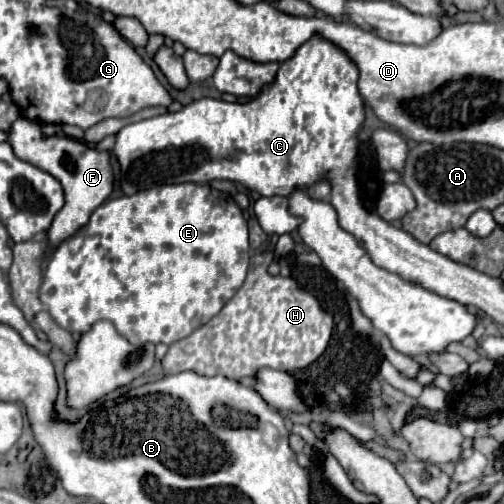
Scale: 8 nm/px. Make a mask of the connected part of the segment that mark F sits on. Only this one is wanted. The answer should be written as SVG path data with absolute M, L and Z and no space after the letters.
M17 118L11 124L9 140L13 146L13 152L19 160L25 160L43 172L49 172L53 178L57 178L65 192L65 204L55 214L53 224L47 230L47 238L51 248L57 248L65 238L73 236L77 230L81 230L95 208L99 208L113 192L115 188L115 172L111 154L107 150L97 150L93 144L85 144L83 140L75 140L69 136L43 136L39 122L29 118Z

